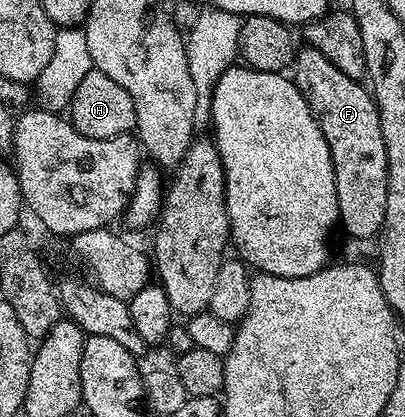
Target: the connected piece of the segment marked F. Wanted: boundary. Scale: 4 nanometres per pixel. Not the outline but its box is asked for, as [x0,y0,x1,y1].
[290,45,388,238]

